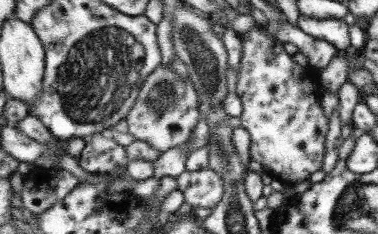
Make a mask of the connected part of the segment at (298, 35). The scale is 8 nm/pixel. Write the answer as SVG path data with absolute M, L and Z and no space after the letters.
M282 21L276 37L283 43L294 44L298 51L308 58L308 64L321 69L326 68L340 51L330 42L313 38L297 25L292 26L287 21Z

